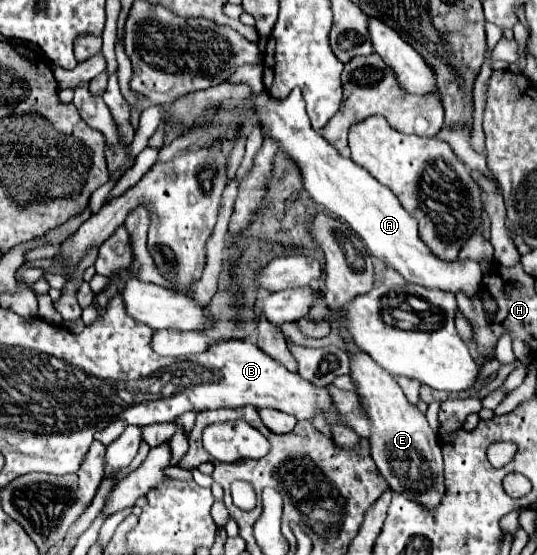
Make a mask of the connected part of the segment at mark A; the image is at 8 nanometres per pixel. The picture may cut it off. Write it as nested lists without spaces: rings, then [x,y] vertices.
[[[295,87],[283,101],[275,101],[267,91],[253,97],[255,115],[263,127],[263,133],[279,141],[281,149],[299,165],[305,189],[323,209],[335,213],[345,221],[363,241],[373,257],[385,267],[397,271],[405,281],[421,285],[425,289],[449,291],[453,295],[465,293],[475,297],[481,291],[481,269],[477,261],[453,261],[447,263],[437,255],[429,253],[429,247],[421,241],[417,231],[417,219],[413,219],[397,201],[397,197],[373,179],[361,165],[345,159],[331,147],[317,131],[313,131],[305,113],[305,101],[301,91]]]

